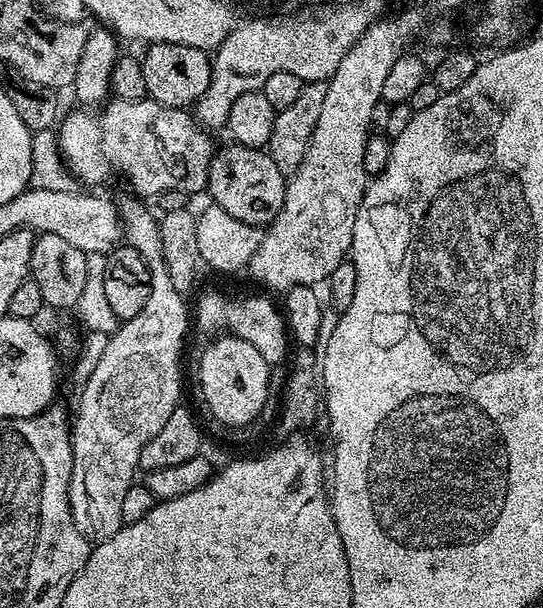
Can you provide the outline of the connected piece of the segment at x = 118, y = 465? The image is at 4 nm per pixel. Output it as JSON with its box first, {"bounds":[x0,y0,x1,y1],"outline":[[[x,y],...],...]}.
{"bounds":[69,197,189,543],"outline":[[[131,197],[120,200],[117,205],[121,233],[126,244],[140,253],[149,267],[149,299],[137,316],[122,322],[120,329],[108,336],[101,359],[97,359],[93,371],[82,382],[79,414],[73,417],[69,507],[77,531],[92,543],[109,539],[123,528],[121,507],[125,491],[129,491],[136,480],[135,473],[140,472],[141,451],[145,443],[165,427],[169,415],[180,408],[179,356],[183,353],[187,333],[189,337],[189,305],[187,309],[184,294],[179,293],[177,287],[173,287],[173,279],[169,279],[156,214],[151,214],[142,200]]]}

